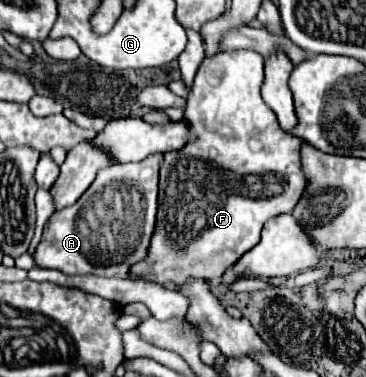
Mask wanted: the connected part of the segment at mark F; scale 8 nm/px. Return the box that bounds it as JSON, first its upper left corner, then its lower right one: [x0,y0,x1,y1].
[134,50,306,286]

